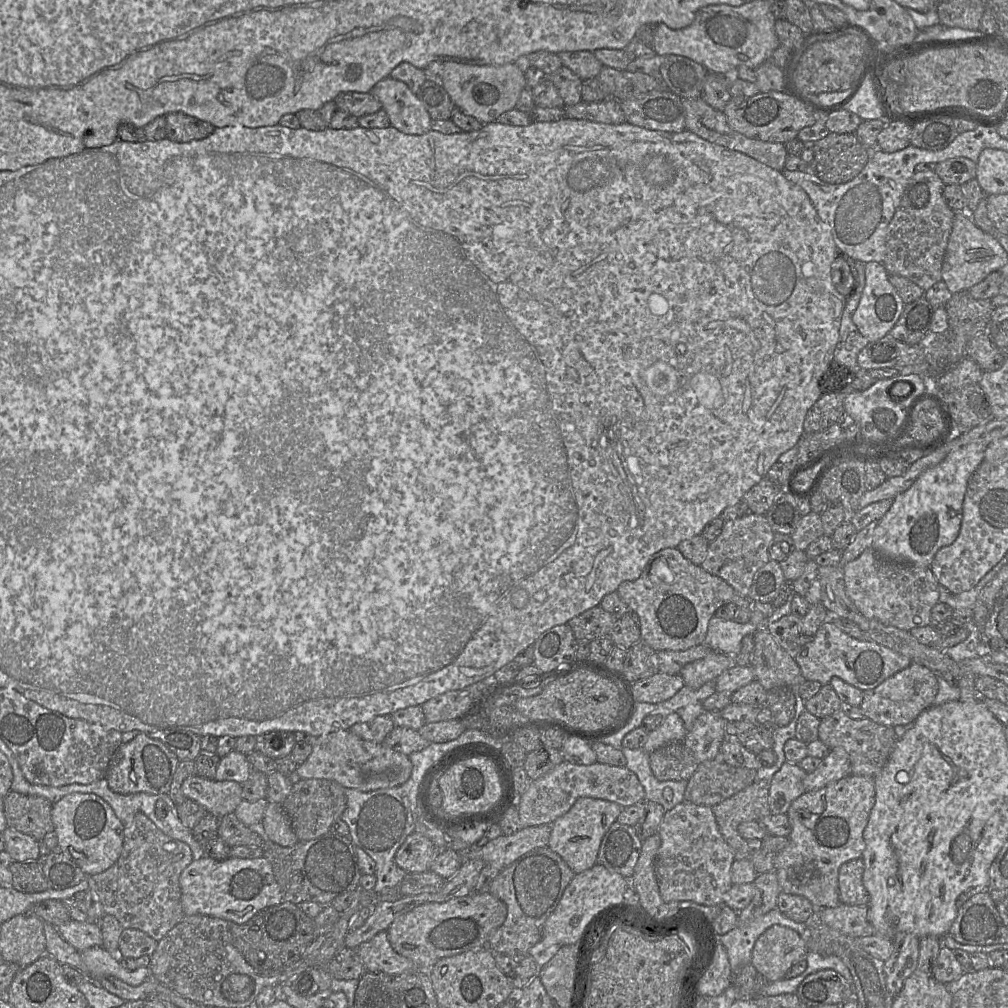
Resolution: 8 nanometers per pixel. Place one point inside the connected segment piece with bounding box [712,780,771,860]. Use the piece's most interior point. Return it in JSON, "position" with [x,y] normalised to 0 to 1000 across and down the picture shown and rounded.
{"position":[744,798]}

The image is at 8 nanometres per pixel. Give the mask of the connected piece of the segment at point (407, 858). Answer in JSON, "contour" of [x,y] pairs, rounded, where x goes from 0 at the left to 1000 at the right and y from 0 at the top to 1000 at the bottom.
{"contour":[[[410,825],[392,847],[392,856],[403,866],[426,864],[436,842],[422,829]]]}

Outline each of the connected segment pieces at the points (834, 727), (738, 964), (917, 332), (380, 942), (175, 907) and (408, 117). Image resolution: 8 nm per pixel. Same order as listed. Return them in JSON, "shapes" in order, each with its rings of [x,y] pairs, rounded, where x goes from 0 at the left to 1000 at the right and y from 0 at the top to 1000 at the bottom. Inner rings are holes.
{"shapes":[[[[835,705],[817,711],[812,722],[812,733],[822,743],[835,741],[842,749],[844,769],[852,769],[867,772],[879,759],[891,734],[887,721],[871,718],[864,713],[845,713]]],[[[771,900],[741,917],[732,917],[718,928],[713,929],[720,942],[726,966],[745,955],[745,945],[752,930],[767,918],[787,922],[796,929],[802,928],[802,917],[789,915],[780,910]]],[[[914,294],[897,302],[896,308],[882,331],[889,337],[901,342],[911,342],[923,328],[923,321],[930,306]]],[[[384,924],[357,937],[354,945],[364,964],[397,967],[416,961],[407,951],[395,946],[388,938]]],[[[136,806],[130,816],[123,817],[122,827],[117,853],[105,864],[87,870],[88,884],[100,896],[103,908],[111,908],[123,922],[139,923],[157,935],[184,910],[178,872],[181,864],[192,853],[190,844],[185,836],[163,827],[141,806]]],[[[384,76],[367,90],[386,115],[388,125],[406,134],[419,134],[428,129],[429,117],[418,99],[399,80]]]]}

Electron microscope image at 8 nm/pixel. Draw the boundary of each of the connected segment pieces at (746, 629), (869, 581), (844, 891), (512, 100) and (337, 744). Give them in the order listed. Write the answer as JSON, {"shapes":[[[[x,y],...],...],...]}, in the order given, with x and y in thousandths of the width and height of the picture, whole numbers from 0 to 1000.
{"shapes":[[[[707,611],[703,616],[698,639],[706,646],[715,647],[729,653],[735,646],[736,635],[740,630],[748,630],[751,621],[746,617],[731,618]]],[[[860,544],[851,554],[835,562],[839,588],[856,611],[877,620],[903,626],[925,618],[925,603],[932,597],[932,578],[923,563],[879,556],[865,544]]],[[[855,851],[834,858],[831,868],[833,897],[860,899],[863,889],[856,877],[857,855]]],[[[439,60],[439,86],[452,107],[484,123],[500,111],[512,106],[517,90],[522,85],[520,71],[511,63],[467,64]]],[[[336,724],[314,731],[310,747],[293,766],[299,773],[324,773],[341,782],[368,786],[401,778],[408,770],[409,757],[404,749],[380,737],[361,734],[346,724]]]]}

